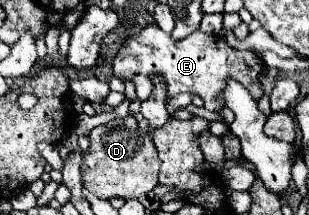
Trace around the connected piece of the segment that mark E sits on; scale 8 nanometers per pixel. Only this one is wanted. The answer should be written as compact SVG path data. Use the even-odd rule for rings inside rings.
M156 22L144 26L140 34L130 36L118 50L114 58L114 76L120 80L132 80L136 74L142 76L162 76L166 82L168 96L176 96L180 92L194 92L204 100L208 110L220 110L222 102L216 98L218 92L226 86L226 78L234 78L242 82L252 96L258 100L262 96L260 76L262 62L254 52L238 52L230 48L220 36L206 34L202 30L192 32L184 40L172 40Z

